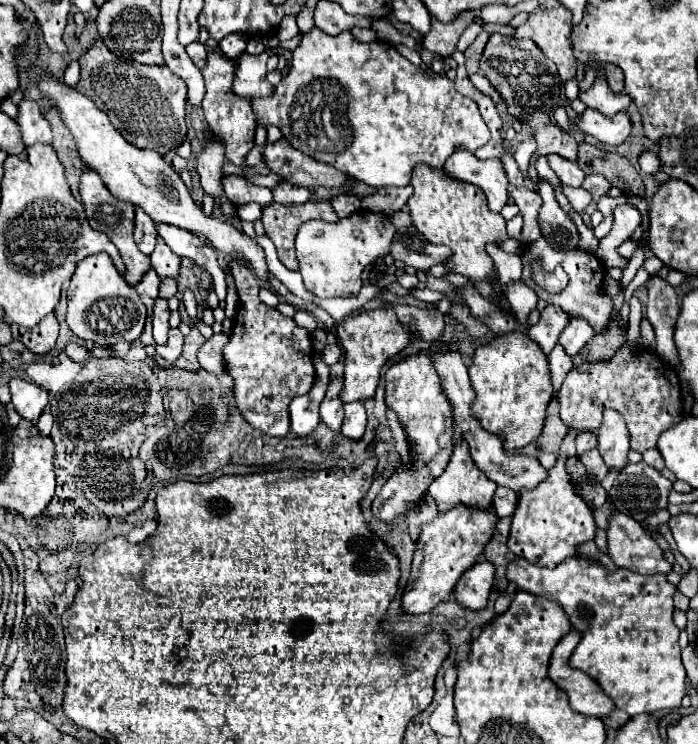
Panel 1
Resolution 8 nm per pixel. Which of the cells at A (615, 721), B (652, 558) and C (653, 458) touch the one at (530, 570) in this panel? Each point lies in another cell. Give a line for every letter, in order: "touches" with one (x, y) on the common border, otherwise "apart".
A: touches (624, 710)
B: touches (640, 572)
C: apart

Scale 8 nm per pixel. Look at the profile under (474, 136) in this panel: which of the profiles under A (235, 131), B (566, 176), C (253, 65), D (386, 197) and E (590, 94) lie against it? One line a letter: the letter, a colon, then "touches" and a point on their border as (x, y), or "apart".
A: touches (252, 112)
B: apart
C: touches (263, 95)
D: touches (394, 186)
E: apart

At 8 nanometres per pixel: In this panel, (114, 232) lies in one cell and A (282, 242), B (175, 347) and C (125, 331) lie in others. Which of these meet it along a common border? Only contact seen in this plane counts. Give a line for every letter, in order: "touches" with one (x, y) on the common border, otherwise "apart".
A: apart
B: apart
C: touches (128, 282)

